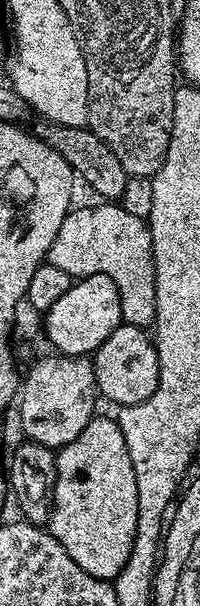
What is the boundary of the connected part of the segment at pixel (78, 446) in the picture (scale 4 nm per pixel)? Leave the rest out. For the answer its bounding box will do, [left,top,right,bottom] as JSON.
[48,416,137,580]

